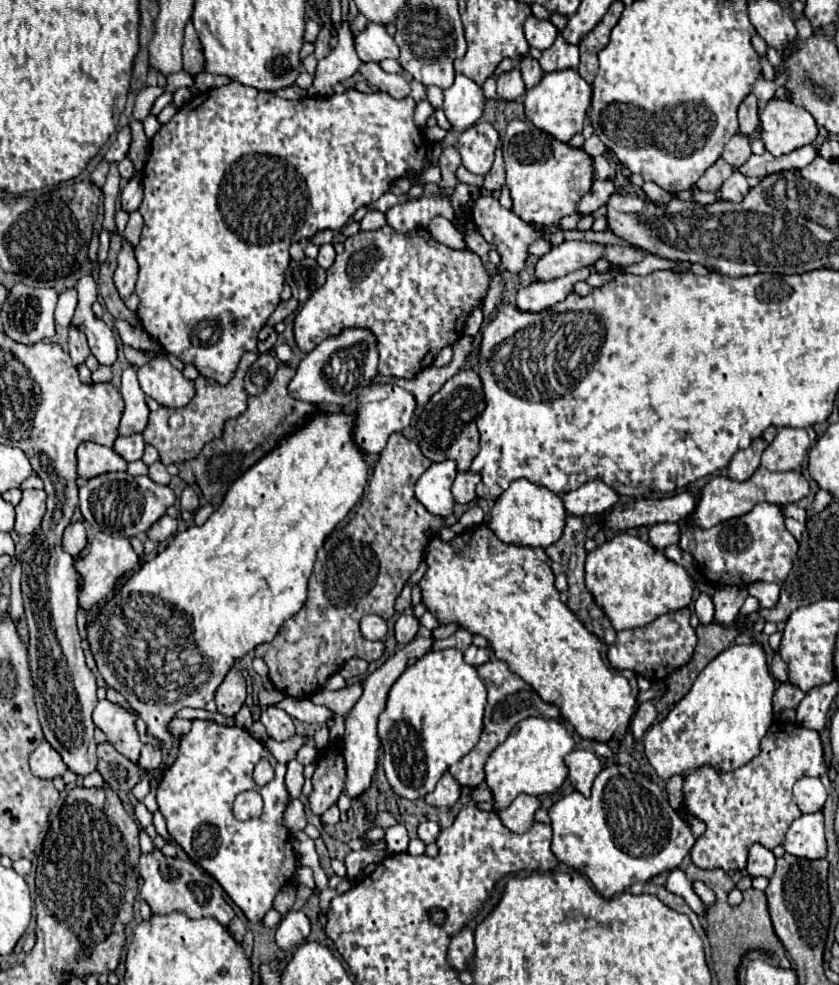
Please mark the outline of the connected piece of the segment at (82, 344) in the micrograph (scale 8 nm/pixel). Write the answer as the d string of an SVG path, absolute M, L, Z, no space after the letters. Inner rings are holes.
M69 327L69 355L75 363L75 367L83 365L85 359L89 357L89 345L87 345L87 339L85 335L75 329L75 327Z

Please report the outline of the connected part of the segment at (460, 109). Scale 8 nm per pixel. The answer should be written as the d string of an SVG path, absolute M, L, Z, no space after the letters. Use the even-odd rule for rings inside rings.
M455 75L455 83L445 91L443 111L455 131L469 129L481 119L485 107L483 91L477 83L463 75Z

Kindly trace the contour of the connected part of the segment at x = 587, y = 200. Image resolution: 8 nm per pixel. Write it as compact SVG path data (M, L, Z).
M611 179L605 181L595 181L593 189L581 199L577 213L581 215L591 215L593 211L597 211L601 205L605 205L609 201L609 197L615 193L615 183Z

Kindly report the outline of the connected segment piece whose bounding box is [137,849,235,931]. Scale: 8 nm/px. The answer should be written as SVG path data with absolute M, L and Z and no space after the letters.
M155 849L149 855L141 855L137 871L141 875L139 895L151 907L151 911L155 915L183 913L191 919L211 917L229 931L229 925L231 925L235 913L229 907L229 903L225 901L221 885L193 861L177 861L175 857L165 857L159 849Z

